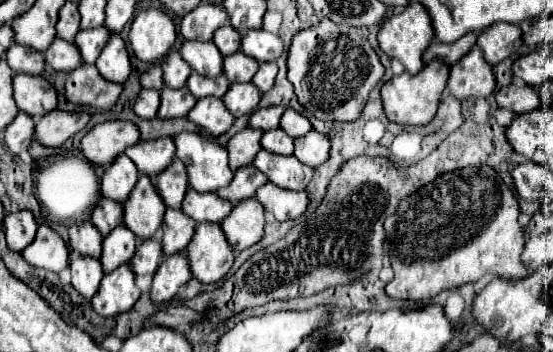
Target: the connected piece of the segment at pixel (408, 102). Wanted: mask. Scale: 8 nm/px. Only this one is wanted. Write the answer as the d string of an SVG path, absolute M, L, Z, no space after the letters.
M433 60L431 64L425 64L423 70L415 76L403 72L401 76L395 76L389 82L385 82L381 88L381 104L383 104L383 112L385 112L387 120L401 124L401 126L407 126L407 124L423 126L423 124L431 122L437 112L441 92L445 90L447 74L449 74L449 66L439 60Z

